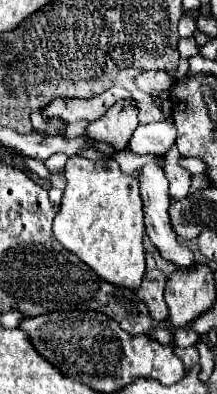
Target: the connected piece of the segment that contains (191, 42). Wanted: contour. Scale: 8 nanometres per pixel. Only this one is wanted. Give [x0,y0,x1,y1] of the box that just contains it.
[179,37,199,57]

